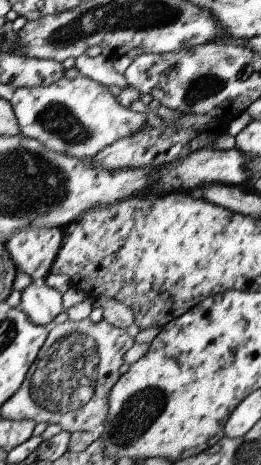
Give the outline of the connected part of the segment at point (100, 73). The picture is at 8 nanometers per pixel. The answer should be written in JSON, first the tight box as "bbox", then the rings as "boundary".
{"bbox":[74,53,126,88],"boundary":[[[85,53],[75,59],[74,67],[84,77],[93,79],[99,84],[123,88],[126,86],[125,77],[114,69],[113,63],[114,60],[106,54],[91,57]]]}

